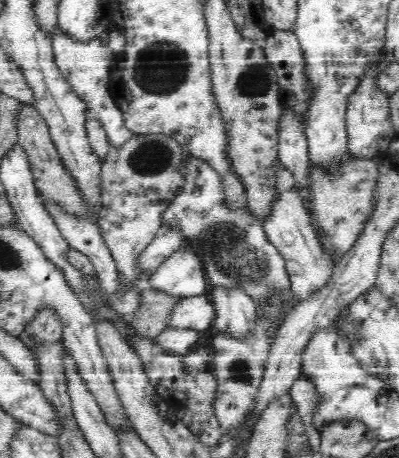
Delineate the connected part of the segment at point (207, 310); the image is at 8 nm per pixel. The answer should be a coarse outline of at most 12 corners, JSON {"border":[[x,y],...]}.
{"border":[[209,294],[182,298],[167,329],[198,332],[213,326]]}

